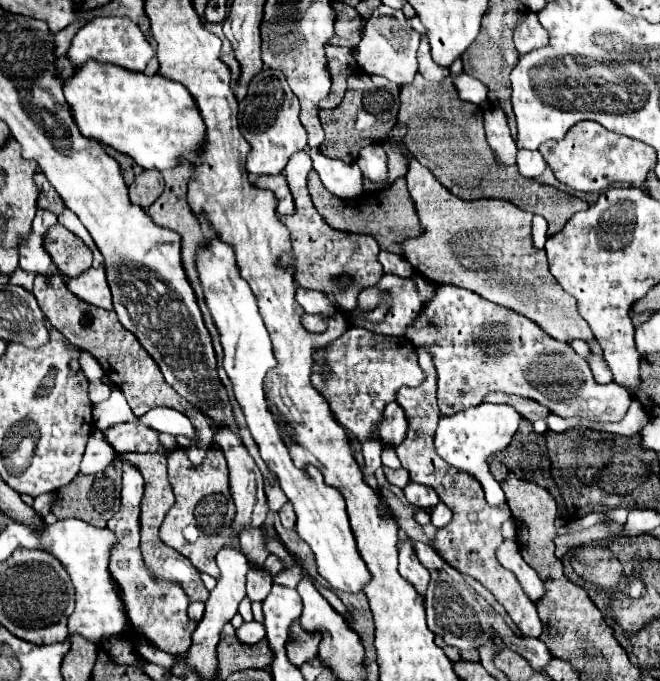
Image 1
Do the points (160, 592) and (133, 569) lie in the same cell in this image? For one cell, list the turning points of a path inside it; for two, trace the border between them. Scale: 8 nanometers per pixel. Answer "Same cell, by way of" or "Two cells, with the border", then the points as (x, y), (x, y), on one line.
Same cell, by way of (148, 582)

